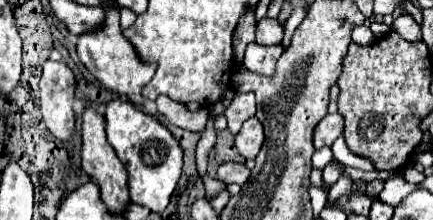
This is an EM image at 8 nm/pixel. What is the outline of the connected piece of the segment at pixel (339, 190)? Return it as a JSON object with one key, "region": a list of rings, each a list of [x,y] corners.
{"region":[[[341,175],[338,181],[329,190],[327,199],[330,202],[334,202],[341,196],[350,194],[352,184],[353,181],[348,176]]]}

